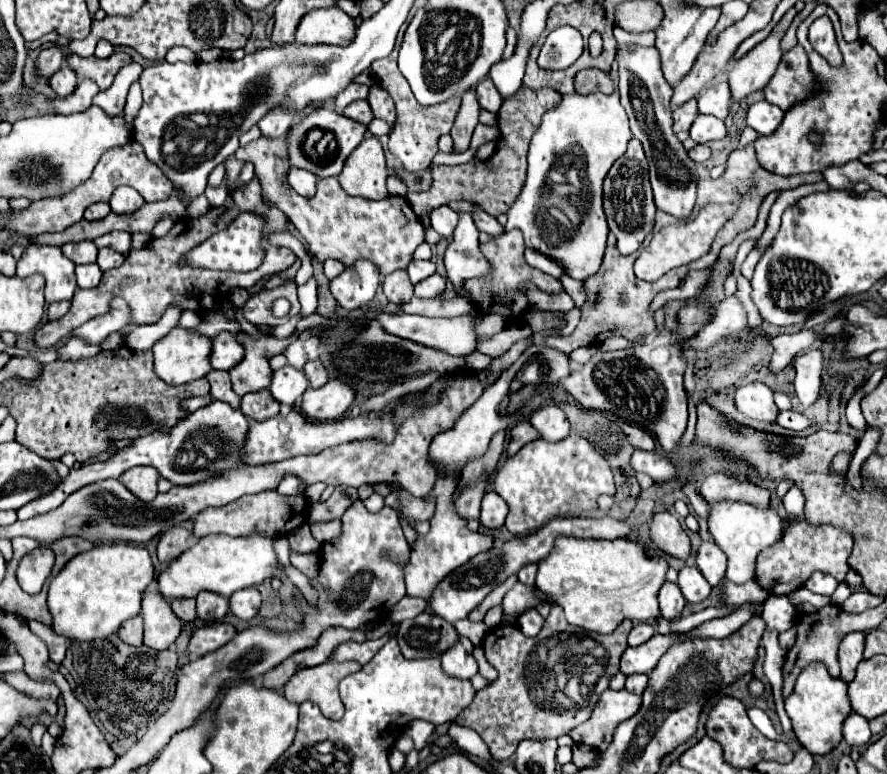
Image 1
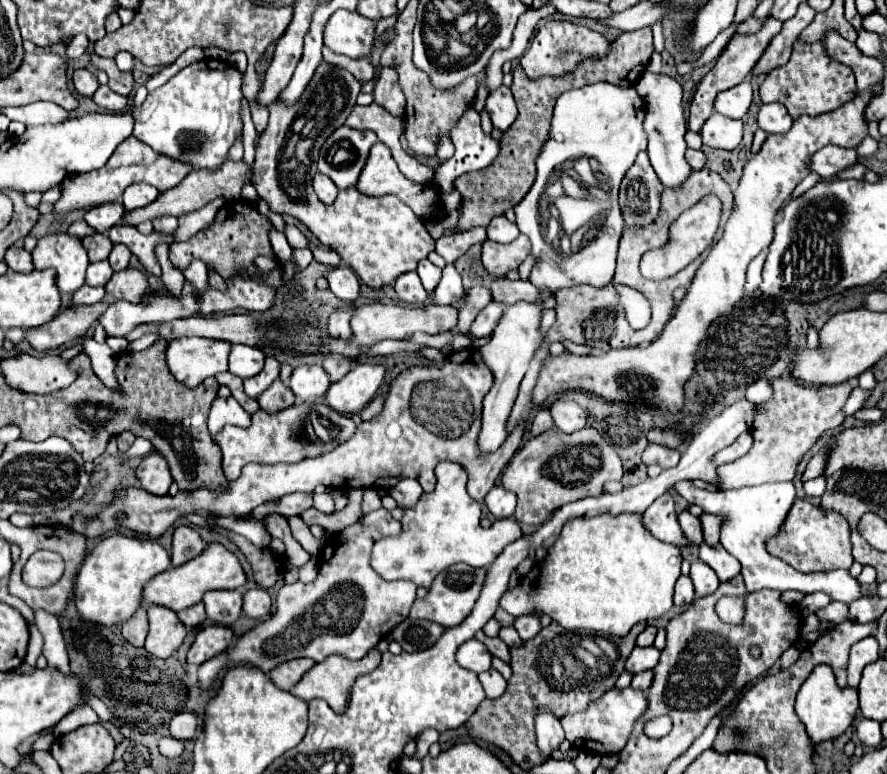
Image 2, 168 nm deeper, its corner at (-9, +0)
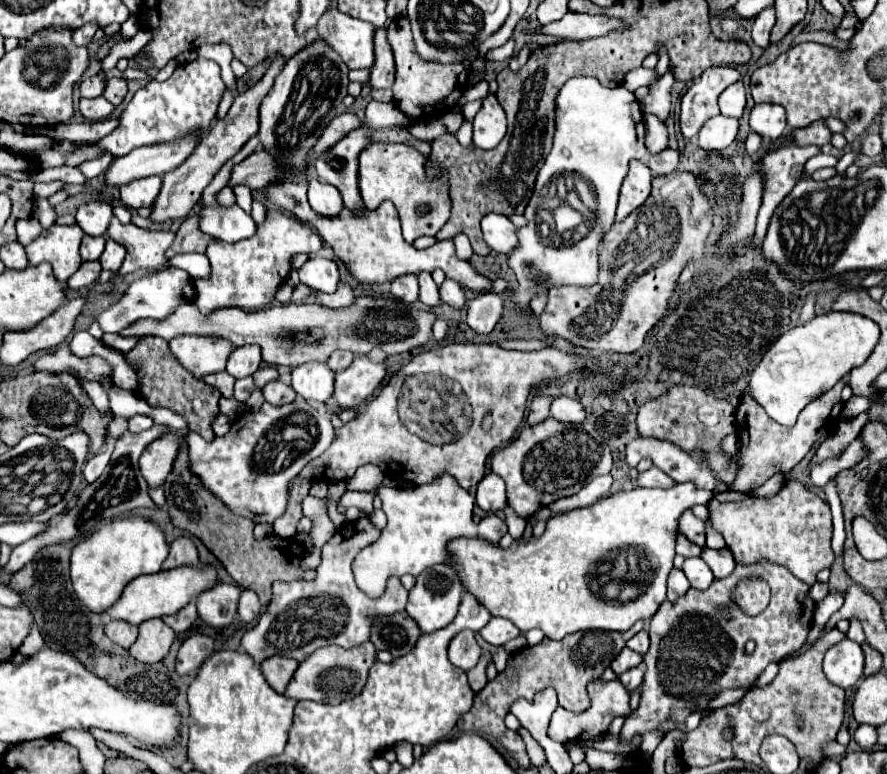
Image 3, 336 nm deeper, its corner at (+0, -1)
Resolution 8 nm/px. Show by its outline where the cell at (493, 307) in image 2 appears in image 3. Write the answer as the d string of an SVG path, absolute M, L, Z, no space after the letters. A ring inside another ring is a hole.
M509 290L501 294L479 294L467 304L467 324L477 334L489 334L503 314L503 302Z

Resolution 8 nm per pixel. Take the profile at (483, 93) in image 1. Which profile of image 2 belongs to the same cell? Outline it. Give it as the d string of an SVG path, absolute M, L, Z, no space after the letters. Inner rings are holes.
M500 85L496 91L492 91L486 99L486 111L490 113L494 127L506 131L518 115L510 87Z

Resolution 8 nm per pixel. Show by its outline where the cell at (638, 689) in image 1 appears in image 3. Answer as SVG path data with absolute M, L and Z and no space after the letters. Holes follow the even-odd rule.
M639 664L637 668L631 668L631 670L623 672L623 674L619 676L619 680L623 682L623 686L625 686L627 690L633 690L633 688L637 688L637 686L643 682L643 672L645 672L645 666Z

